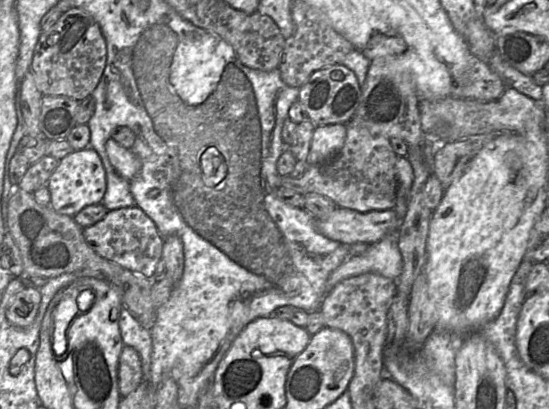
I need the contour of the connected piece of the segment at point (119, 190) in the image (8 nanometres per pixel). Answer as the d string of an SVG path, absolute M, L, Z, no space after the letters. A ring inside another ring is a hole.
M100 154L106 171L107 188L101 202L108 210L134 207L135 199L130 191L130 182L121 177L108 159Z

